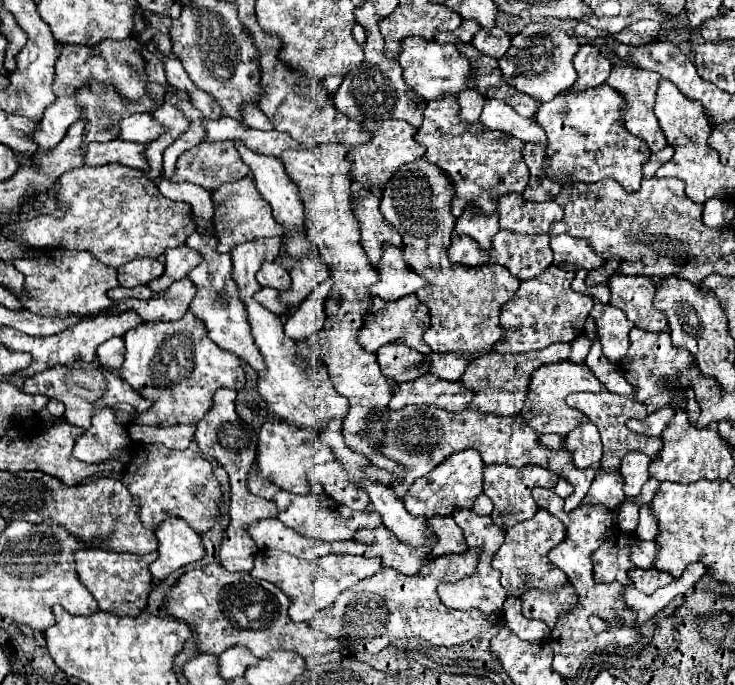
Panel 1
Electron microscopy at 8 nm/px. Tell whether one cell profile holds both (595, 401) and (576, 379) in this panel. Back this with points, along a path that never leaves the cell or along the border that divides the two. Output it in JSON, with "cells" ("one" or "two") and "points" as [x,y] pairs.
{"cells":"two","points":[[586,420],[585,414],[583,412],[580,412],[580,410],[570,408],[566,404],[565,399],[571,393],[574,392],[601,392],[605,389]]}

